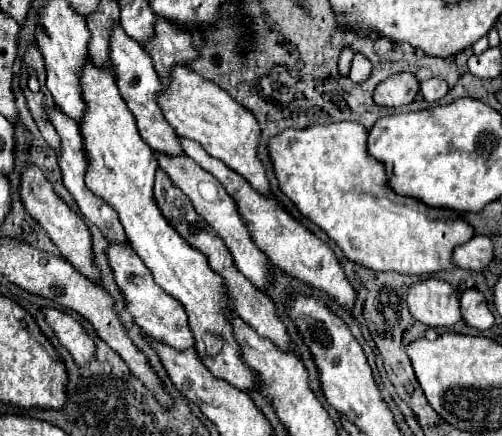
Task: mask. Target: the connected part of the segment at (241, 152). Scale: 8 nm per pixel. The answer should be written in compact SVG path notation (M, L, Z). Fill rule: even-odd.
M174 67L170 85L162 85L162 89L164 93L160 97L160 107L166 121L172 123L180 137L200 143L208 155L224 161L232 171L240 173L262 197L276 201L266 177L266 167L258 157L262 131L256 117L244 105L236 103L224 89L202 79L188 67Z

